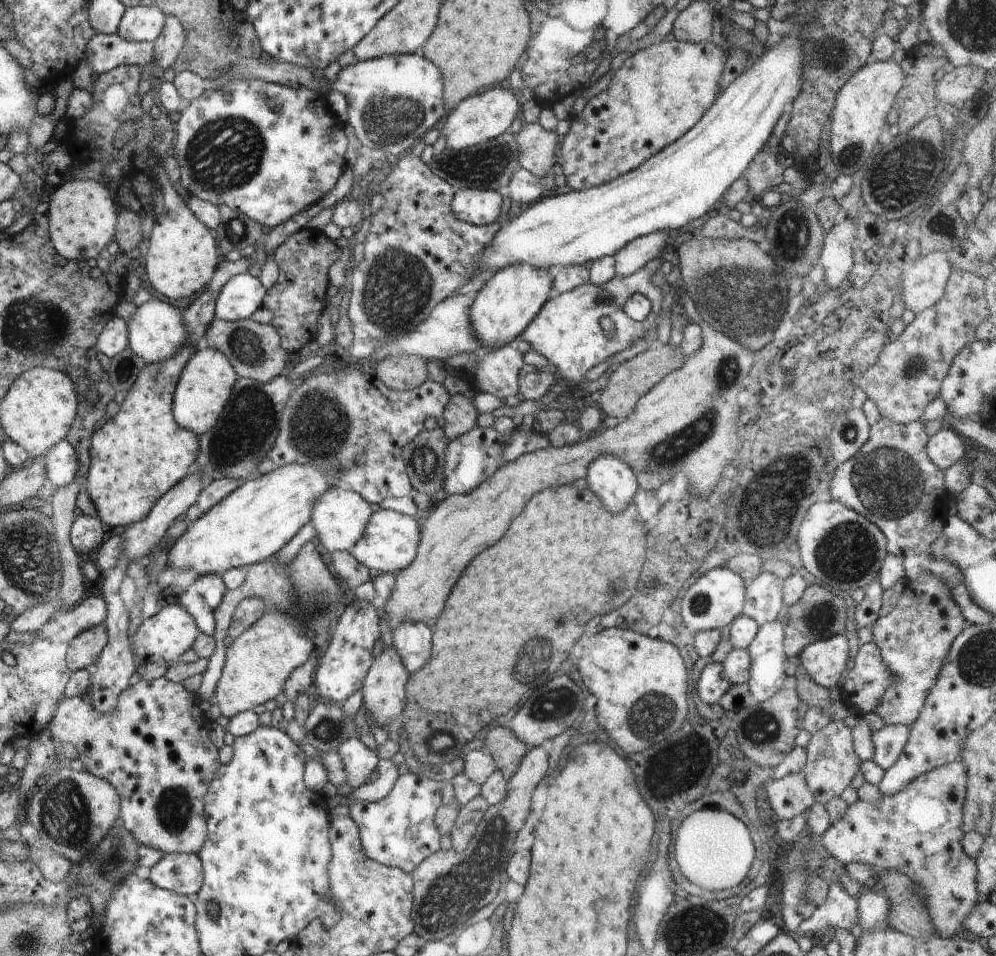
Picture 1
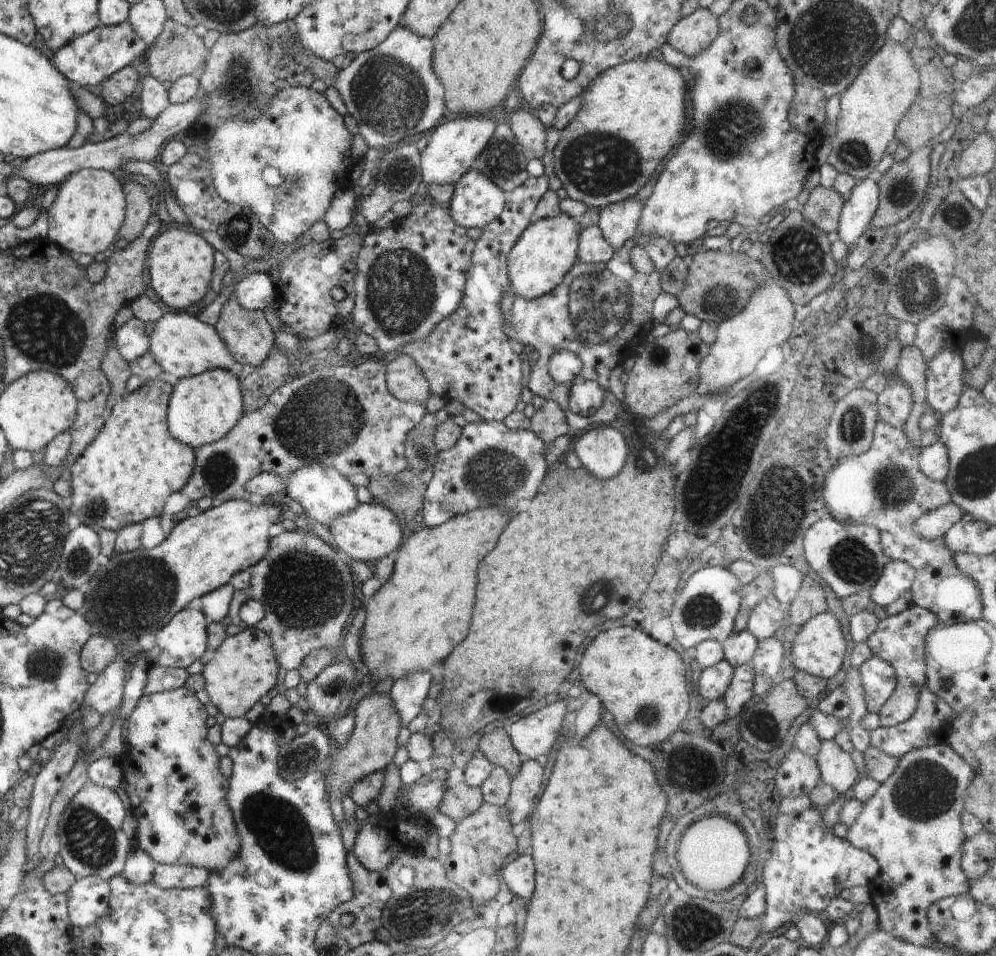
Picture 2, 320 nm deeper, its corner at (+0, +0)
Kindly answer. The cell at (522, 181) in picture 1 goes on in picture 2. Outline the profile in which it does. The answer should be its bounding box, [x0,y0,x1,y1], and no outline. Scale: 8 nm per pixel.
[399,176,548,422]

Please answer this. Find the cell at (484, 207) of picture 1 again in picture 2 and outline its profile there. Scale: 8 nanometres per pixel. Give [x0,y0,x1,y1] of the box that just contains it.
[449,169,507,229]

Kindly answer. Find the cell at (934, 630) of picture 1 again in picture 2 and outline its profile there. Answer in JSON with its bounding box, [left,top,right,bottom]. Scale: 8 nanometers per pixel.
[867,604,939,727]

